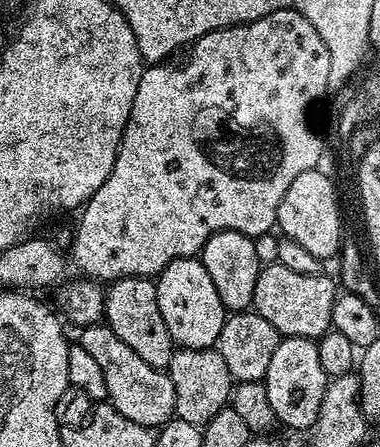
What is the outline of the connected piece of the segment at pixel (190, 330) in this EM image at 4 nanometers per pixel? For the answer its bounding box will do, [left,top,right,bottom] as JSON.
[155,256,227,348]

